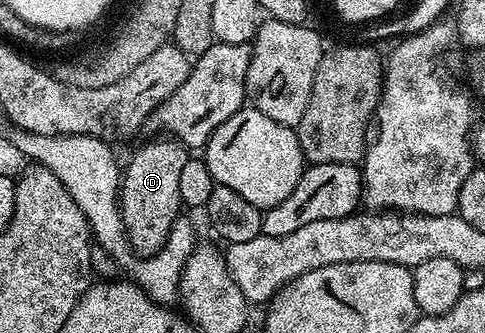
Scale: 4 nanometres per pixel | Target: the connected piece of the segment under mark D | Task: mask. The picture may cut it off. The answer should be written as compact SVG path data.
M159 136L159 141L146 141L130 157L130 162L125 162L124 172L120 177L120 204L122 218L126 228L126 237L130 240L131 247L139 257L156 255L164 247L172 227L180 220L180 211L184 206L180 199L180 171L188 159L187 146L181 141L175 141L169 136Z

